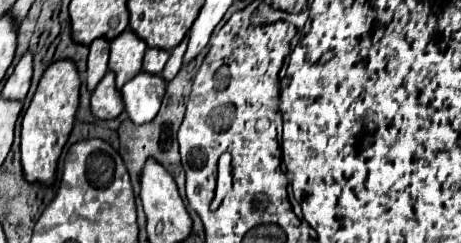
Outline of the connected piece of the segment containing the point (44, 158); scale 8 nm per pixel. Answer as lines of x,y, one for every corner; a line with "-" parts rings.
59,59
43,73
21,123
21,163
27,181
51,183
55,179
57,159
75,123
75,111
79,107
79,85
79,71
71,59

